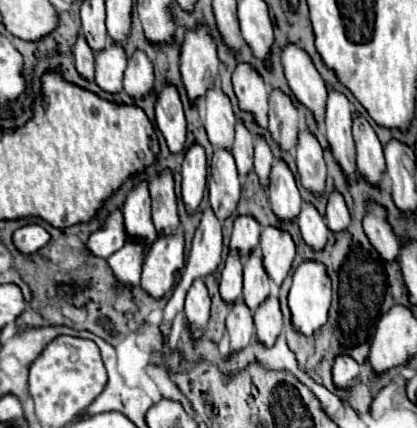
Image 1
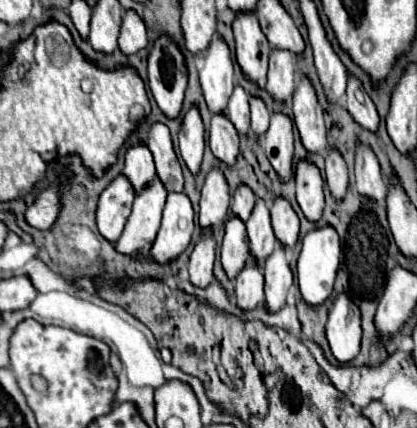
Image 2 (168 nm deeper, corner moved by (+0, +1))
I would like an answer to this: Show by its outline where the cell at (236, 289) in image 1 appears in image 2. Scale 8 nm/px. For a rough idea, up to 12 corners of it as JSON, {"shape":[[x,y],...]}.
{"shape":[[232,215],[224,227],[222,265],[230,279],[250,257],[246,225]]}

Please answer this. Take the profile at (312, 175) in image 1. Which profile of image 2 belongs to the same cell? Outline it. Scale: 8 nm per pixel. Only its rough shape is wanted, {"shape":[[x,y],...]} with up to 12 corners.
{"shape":[[298,75],[292,103],[302,145],[328,145],[322,107],[312,81]]}

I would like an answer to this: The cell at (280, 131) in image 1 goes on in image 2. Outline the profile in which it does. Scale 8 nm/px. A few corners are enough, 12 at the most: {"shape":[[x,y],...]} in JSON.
{"shape":[[270,49],[266,89],[290,101],[296,89],[294,53]]}

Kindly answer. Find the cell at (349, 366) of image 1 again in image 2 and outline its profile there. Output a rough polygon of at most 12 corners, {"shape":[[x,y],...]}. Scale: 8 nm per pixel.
{"shape":[[340,293],[326,337],[340,363],[360,351],[360,309]]}

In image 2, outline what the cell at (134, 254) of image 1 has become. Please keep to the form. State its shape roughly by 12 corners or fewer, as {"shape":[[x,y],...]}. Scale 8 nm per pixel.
{"shape":[[158,177],[136,193],[120,253],[150,251],[168,191]]}

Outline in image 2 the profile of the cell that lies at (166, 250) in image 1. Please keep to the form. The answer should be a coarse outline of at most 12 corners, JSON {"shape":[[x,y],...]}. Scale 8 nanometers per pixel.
{"shape":[[184,191],[168,193],[150,249],[168,263],[190,243],[194,211]]}

